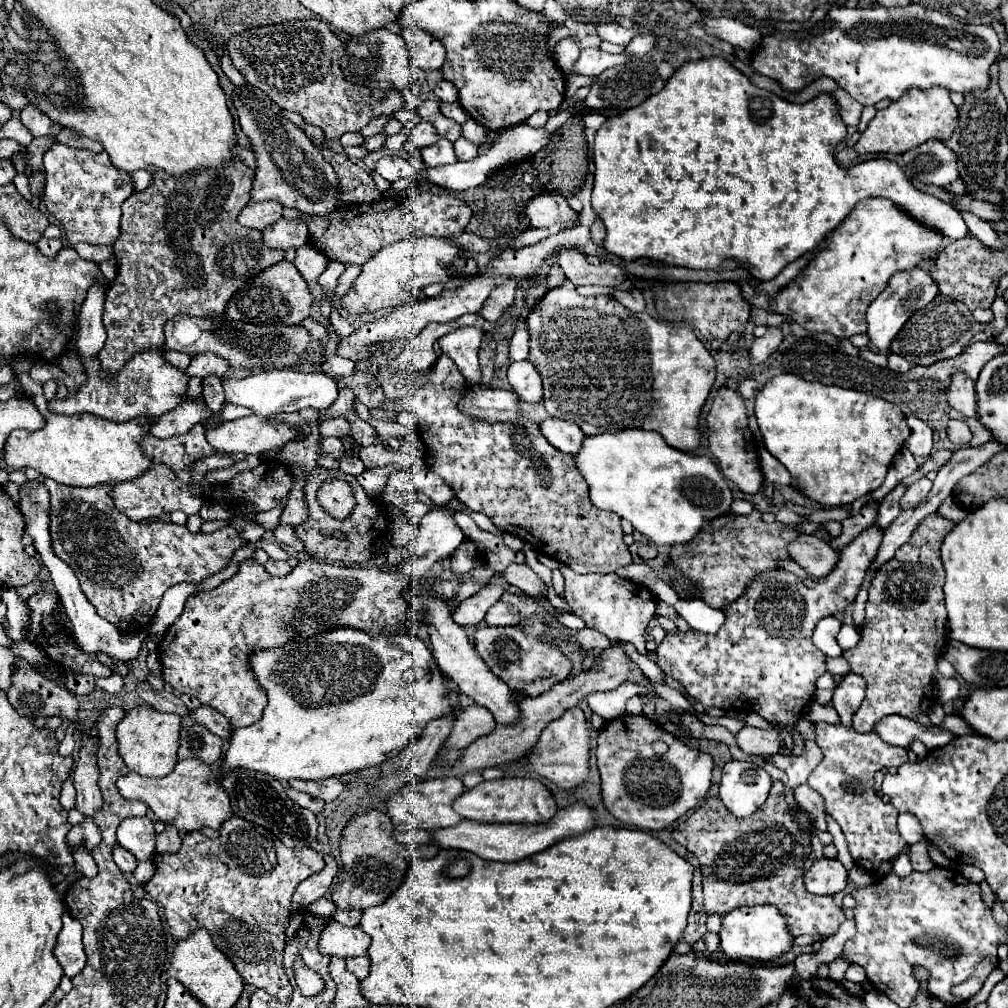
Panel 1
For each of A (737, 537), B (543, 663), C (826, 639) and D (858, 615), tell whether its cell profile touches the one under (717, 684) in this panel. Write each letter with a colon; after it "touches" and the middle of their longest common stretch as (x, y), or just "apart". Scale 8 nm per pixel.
A: touches (748, 586)
B: apart
C: touches (813, 632)
D: touches (858, 591)

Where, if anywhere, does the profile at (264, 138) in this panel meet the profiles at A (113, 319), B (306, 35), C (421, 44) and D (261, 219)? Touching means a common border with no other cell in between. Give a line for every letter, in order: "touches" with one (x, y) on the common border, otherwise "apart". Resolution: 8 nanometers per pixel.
A: touches (252, 185)
B: touches (266, 94)
C: apart
D: touches (269, 200)

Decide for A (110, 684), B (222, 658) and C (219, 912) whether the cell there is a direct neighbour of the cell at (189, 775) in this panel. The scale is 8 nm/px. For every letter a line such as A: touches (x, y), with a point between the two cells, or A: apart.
A: apart
B: apart
C: touches (225, 821)

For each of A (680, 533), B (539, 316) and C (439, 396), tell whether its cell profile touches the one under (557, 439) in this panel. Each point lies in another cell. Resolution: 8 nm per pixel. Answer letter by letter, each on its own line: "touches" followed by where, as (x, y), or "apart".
A: touches (581, 445)
B: touches (570, 421)
C: touches (550, 443)

